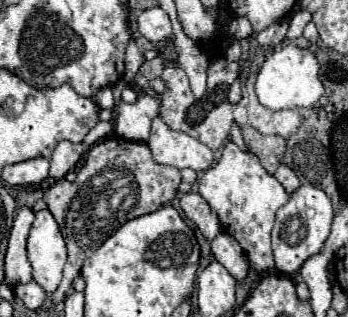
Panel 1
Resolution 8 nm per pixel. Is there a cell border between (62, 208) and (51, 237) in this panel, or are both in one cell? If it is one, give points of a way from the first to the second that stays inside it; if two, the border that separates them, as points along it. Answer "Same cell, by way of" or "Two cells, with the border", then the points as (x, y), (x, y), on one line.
Two cells, with the border (48, 210), (53, 214), (57, 223), (62, 225), (61, 230), (68, 251), (68, 259), (64, 266), (61, 284), (52, 294)

